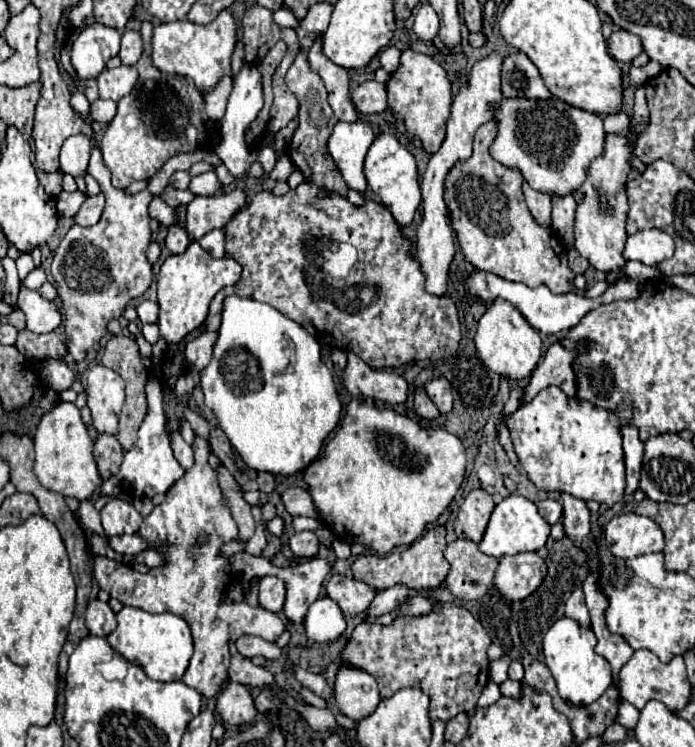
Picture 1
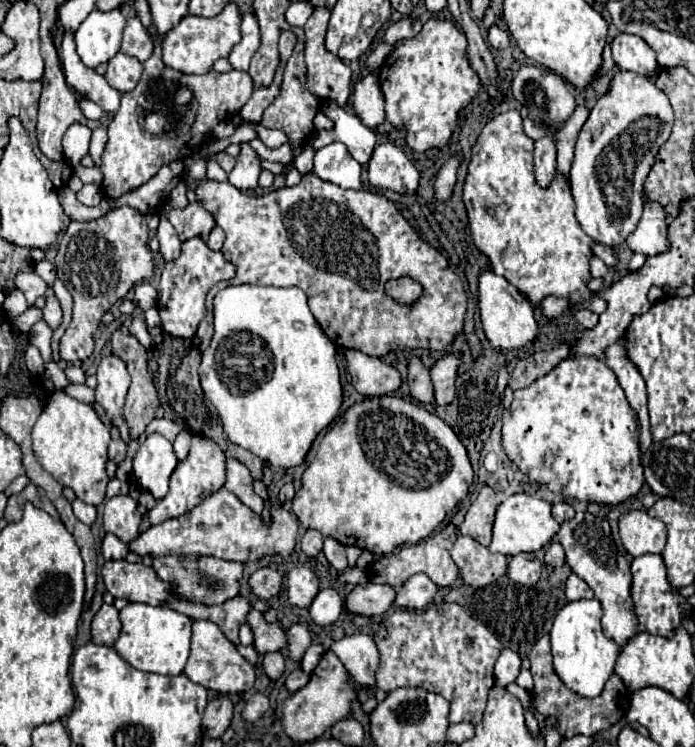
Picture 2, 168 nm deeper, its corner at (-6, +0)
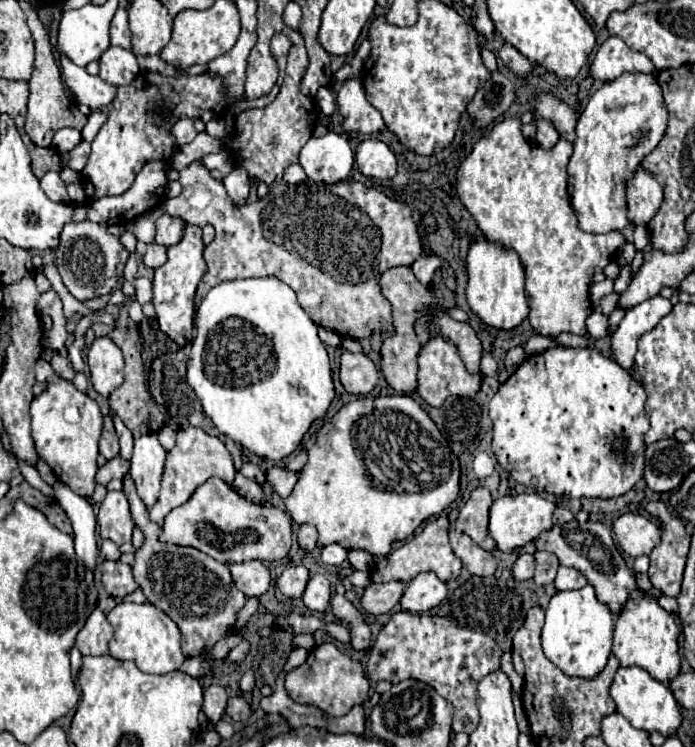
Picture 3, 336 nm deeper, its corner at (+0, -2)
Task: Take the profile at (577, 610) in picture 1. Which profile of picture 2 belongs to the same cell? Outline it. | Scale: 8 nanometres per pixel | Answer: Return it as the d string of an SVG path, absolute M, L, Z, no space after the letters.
M571 575L567 579L565 595L567 595L567 601L581 601L581 599L591 599L593 591L589 589L589 585L583 579L579 579L577 575Z

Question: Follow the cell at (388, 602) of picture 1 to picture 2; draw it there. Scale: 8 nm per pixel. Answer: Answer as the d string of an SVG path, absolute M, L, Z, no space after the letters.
M419 573L397 589L397 597L393 605L403 609L423 609L433 601L435 593L437 593L437 585L427 575Z

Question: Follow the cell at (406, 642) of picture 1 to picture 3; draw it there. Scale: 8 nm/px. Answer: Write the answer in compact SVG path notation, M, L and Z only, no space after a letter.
M399 611L381 629L373 649L369 651L367 675L373 681L399 683L403 679L417 679L431 685L441 697L449 699L455 707L453 731L475 731L479 723L477 709L477 685L491 671L499 669L499 659L503 651L485 633L457 627L445 617L421 613L413 615L409 611Z

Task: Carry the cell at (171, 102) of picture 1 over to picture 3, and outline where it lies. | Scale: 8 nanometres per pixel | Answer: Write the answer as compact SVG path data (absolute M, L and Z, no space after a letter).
M143 73L131 85L119 87L117 97L109 109L109 119L99 129L97 137L91 143L91 155L81 171L81 185L85 189L87 199L97 201L105 195L121 195L125 193L135 175L149 161L169 161L177 149L177 141L171 135L171 125L187 115L201 117L209 121L213 117L223 117L227 109L227 95L221 79L213 79L211 75L195 75L195 77L163 77L159 73Z

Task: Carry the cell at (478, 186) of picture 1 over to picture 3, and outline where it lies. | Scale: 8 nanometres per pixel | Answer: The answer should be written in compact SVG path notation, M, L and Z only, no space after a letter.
M505 119L475 143L471 155L461 163L457 173L459 197L475 217L483 235L491 241L501 241L519 253L525 267L525 293L529 303L527 319L535 333L547 337L553 337L561 331L571 331L577 335L585 333L585 319L593 313L589 299L593 273L603 271L625 245L625 239L619 231L593 235L579 229L577 215L571 209L567 193L567 163L571 155L573 145L569 141L561 139L553 149L545 151L521 135L519 119Z

